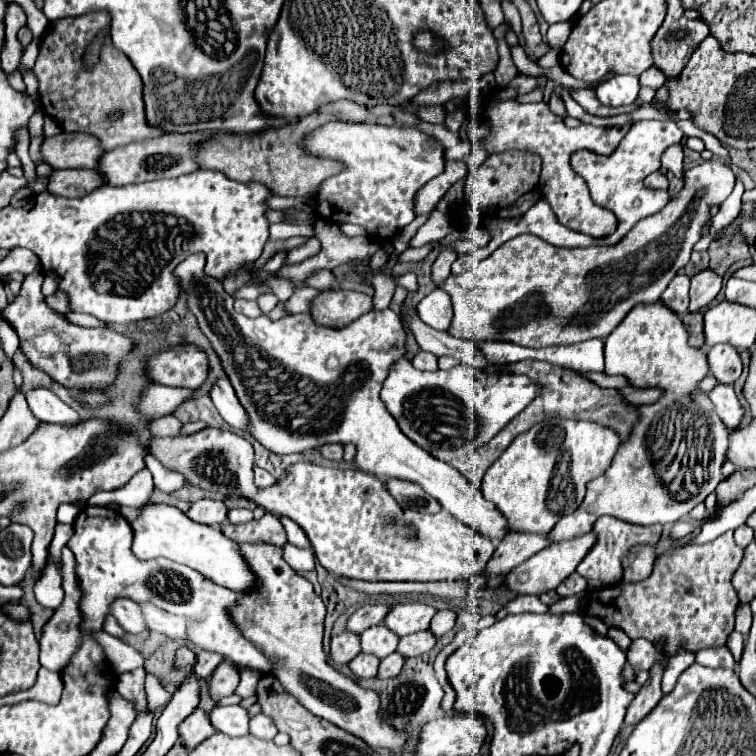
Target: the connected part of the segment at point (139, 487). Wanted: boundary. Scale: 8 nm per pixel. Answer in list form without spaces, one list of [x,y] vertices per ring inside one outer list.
[[[143,468],[139,474],[135,474],[129,484],[123,488],[111,490],[111,492],[97,492],[87,500],[89,506],[109,506],[109,504],[123,504],[123,506],[147,506],[151,502],[153,494],[153,480],[149,468]]]

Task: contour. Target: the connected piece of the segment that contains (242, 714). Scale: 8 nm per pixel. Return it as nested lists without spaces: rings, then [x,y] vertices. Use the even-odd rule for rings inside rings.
[[[217,706],[211,712],[211,724],[227,736],[249,734],[249,714],[241,706]]]

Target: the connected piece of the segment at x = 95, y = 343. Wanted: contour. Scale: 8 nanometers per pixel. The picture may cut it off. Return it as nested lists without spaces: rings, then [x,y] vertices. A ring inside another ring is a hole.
[[[41,270],[31,272],[25,278],[19,296],[3,310],[3,318],[11,322],[13,330],[19,336],[21,352],[35,368],[47,372],[55,382],[59,382],[65,388],[91,390],[111,386],[117,378],[121,360],[133,350],[137,342],[115,330],[107,328],[95,330],[71,324],[63,314],[51,310],[45,304],[45,296],[41,292],[43,278],[45,276]]]

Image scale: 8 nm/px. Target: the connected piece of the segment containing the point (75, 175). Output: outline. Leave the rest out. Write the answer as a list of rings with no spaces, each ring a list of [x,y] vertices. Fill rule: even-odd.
[[[55,170],[49,178],[47,190],[65,196],[65,198],[83,198],[103,186],[103,178],[99,178],[99,170]],[[95,176],[95,188],[93,188]]]

